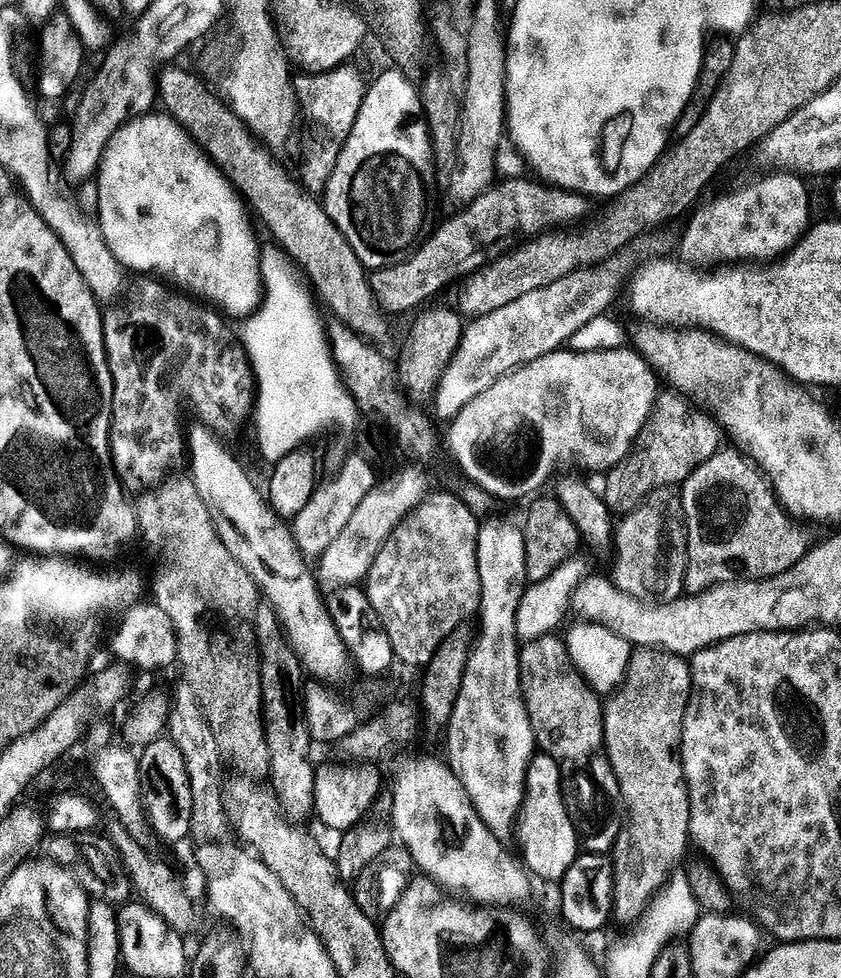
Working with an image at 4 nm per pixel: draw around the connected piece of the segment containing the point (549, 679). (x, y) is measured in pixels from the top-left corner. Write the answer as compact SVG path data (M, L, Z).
M542 636L519 649L519 687L537 745L547 755L557 758L590 758L604 747L605 705L598 693L585 682L583 674L576 669L568 653L567 643L561 637L559 640L558 636Z

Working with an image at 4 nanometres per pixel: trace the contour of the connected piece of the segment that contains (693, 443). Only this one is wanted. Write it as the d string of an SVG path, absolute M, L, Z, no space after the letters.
M661 391L647 427L637 437L635 447L622 465L624 484L635 498L643 498L661 486L680 486L711 457L721 451L722 428L683 392Z

